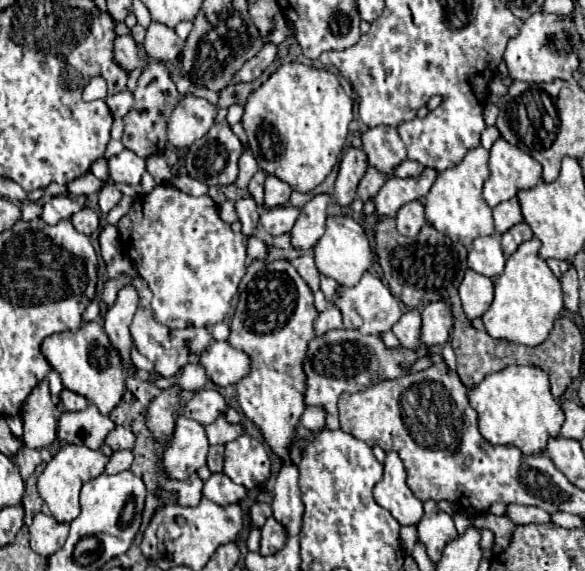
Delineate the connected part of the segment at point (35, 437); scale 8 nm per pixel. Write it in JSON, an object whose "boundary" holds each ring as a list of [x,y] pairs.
{"boundary":[[[48,380],[40,382],[36,390],[26,398],[22,408],[24,420],[24,444],[28,448],[46,448],[56,438],[56,418],[52,414]]]}

